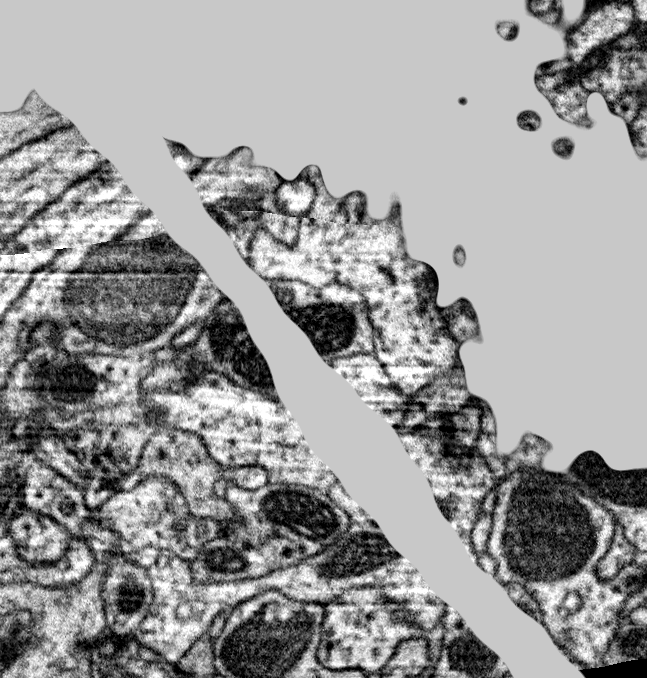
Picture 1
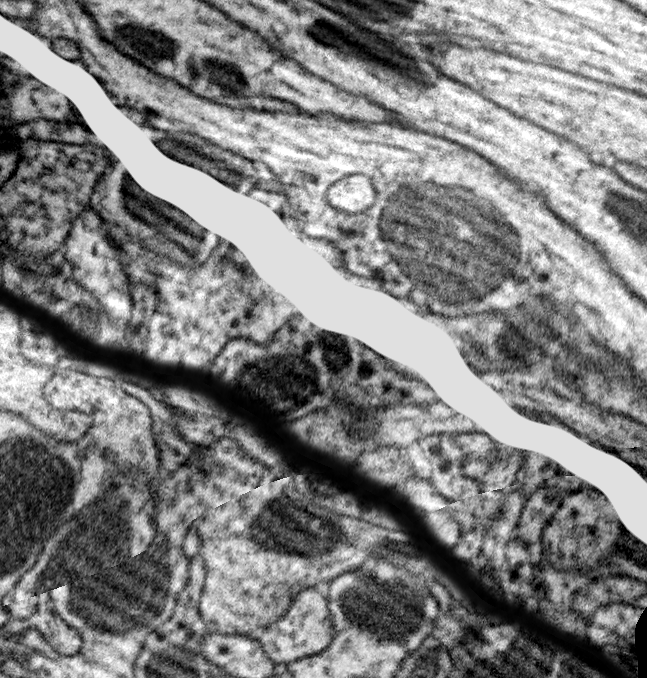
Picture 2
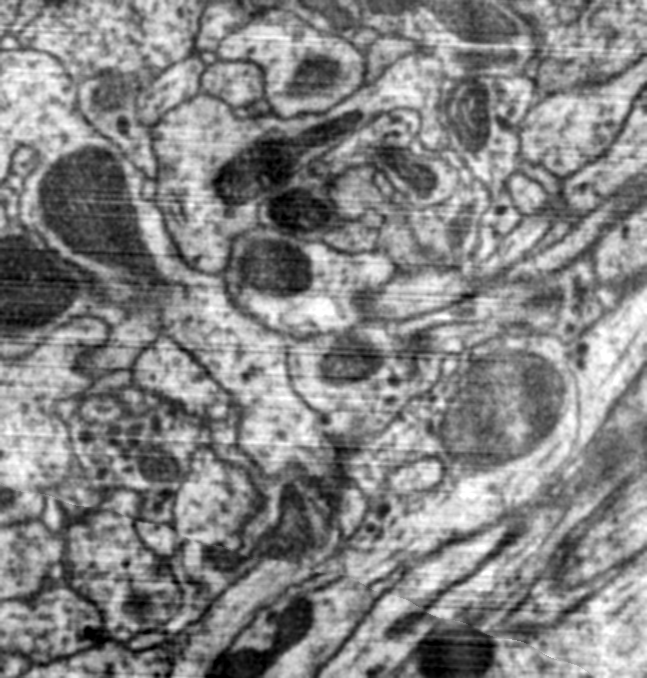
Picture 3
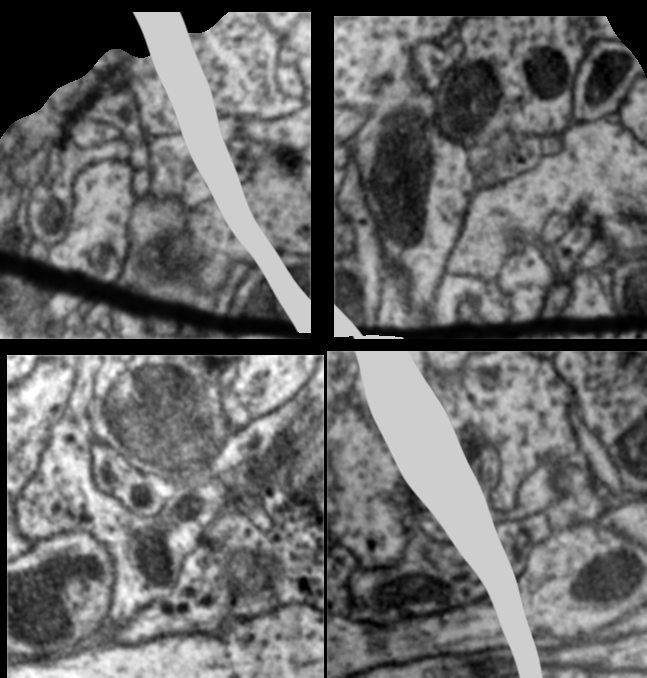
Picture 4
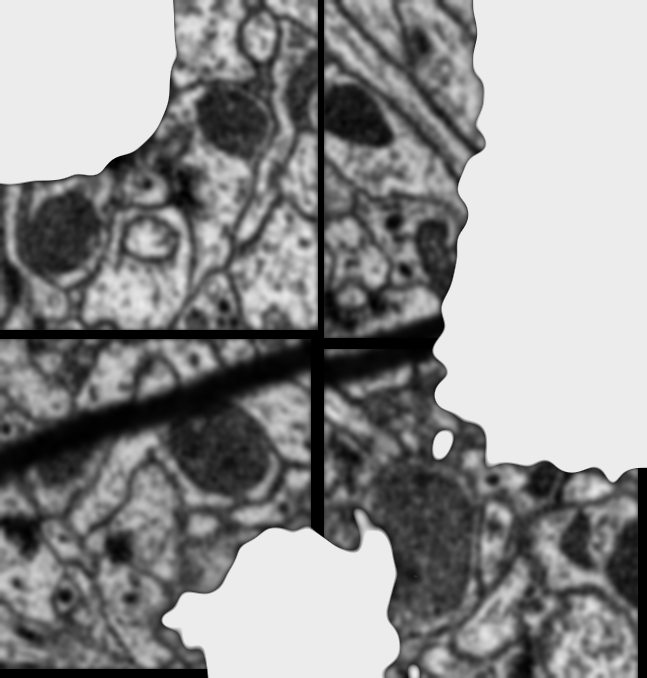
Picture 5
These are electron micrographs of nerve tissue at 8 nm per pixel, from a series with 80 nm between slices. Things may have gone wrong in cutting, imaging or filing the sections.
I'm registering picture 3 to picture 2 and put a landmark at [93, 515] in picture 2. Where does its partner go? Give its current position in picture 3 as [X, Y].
[99, 253]

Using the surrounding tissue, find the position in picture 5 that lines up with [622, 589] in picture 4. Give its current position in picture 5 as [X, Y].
[353, 96]

